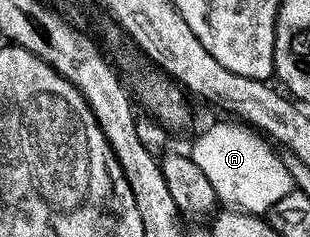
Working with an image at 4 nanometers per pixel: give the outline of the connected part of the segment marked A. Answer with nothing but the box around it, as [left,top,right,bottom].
[188,122,292,216]

